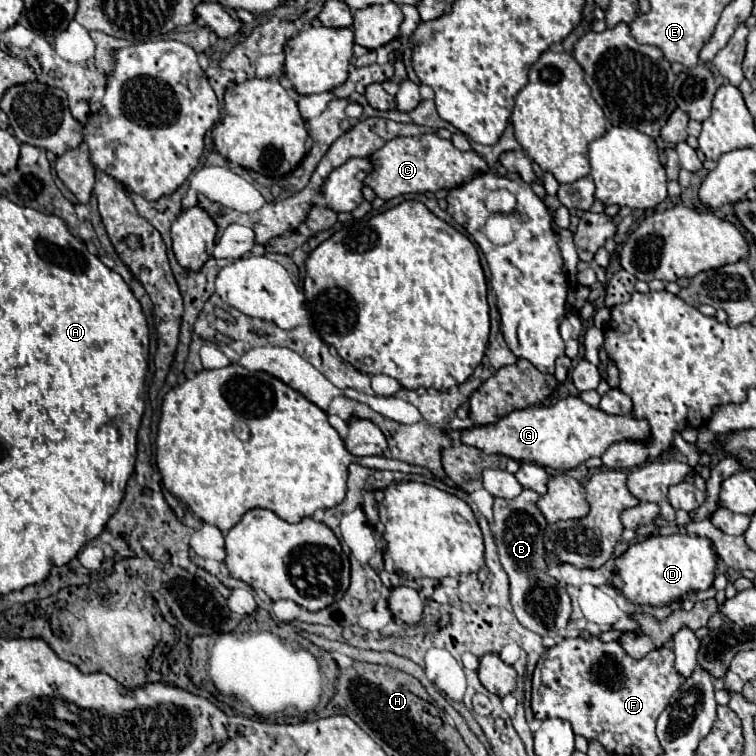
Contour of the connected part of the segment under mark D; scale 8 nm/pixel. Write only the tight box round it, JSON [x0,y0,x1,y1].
[615,534,717,606]

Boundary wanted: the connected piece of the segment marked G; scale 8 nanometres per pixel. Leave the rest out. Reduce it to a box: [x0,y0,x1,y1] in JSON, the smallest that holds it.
[461,396,649,470]

